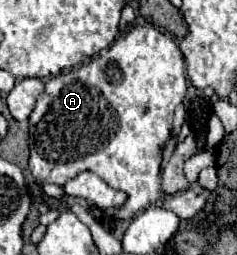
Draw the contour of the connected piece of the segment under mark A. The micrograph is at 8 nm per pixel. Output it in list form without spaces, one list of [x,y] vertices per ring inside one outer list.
[[[135,25],[131,31],[121,33],[105,53],[101,51],[87,65],[73,67],[69,73],[45,83],[45,93],[29,117],[31,173],[41,183],[65,185],[79,171],[93,171],[109,187],[127,193],[127,201],[113,215],[115,219],[131,219],[139,215],[163,197],[163,147],[171,135],[175,107],[185,99],[185,91],[185,65],[175,41],[153,27]]]

